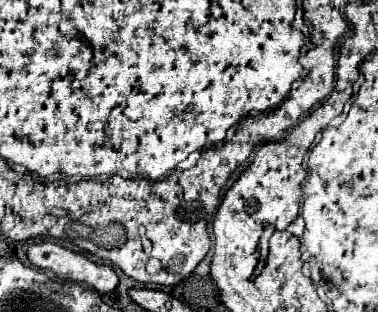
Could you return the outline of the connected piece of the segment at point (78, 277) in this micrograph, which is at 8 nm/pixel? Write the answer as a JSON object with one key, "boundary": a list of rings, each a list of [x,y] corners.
{"boundary":[[[50,241],[32,243],[26,255],[32,265],[40,269],[48,269],[64,281],[78,281],[78,283],[84,281],[96,287],[100,295],[112,293],[118,285],[118,277],[110,265],[96,265],[94,261],[86,259],[82,253],[66,249],[58,243],[50,243]]]}

